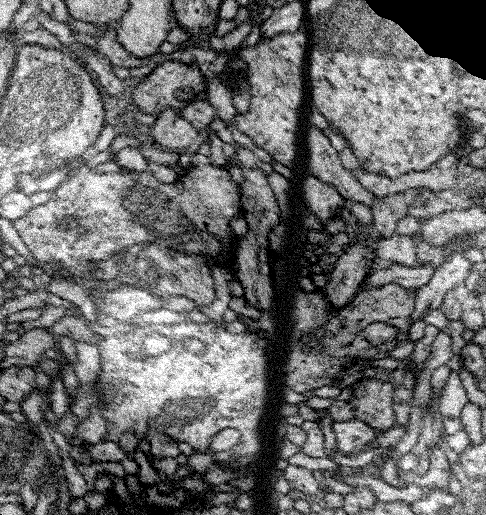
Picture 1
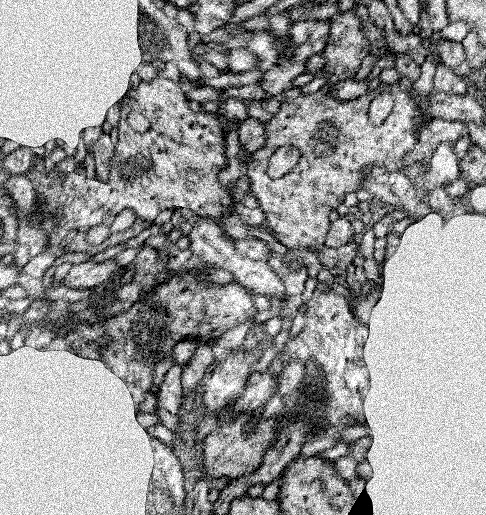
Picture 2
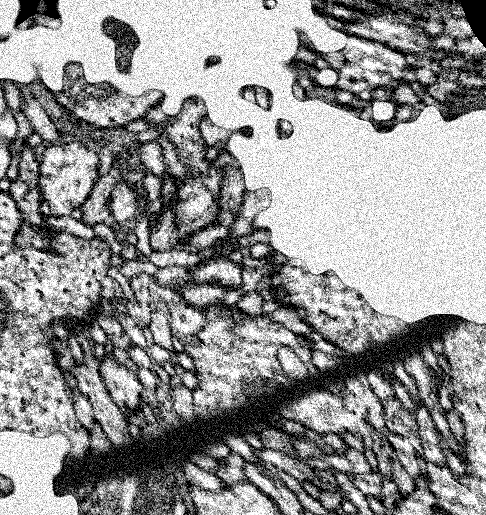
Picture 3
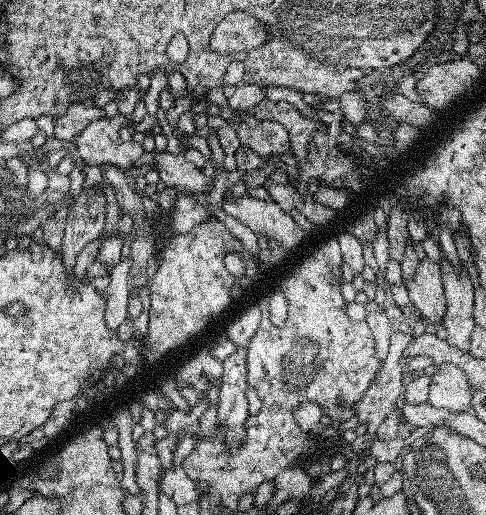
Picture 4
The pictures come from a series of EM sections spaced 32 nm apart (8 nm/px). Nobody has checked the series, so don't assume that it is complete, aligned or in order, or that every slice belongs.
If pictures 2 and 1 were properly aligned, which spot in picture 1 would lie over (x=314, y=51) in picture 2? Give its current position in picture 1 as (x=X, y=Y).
(x=344, y=419)

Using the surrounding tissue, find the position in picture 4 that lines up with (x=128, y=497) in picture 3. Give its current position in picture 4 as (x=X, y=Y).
(x=460, y=473)

